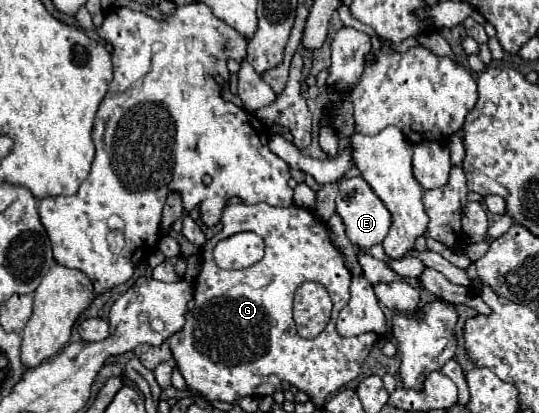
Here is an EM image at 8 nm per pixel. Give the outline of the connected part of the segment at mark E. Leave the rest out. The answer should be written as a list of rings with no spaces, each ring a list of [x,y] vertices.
[[[352,177],[344,179],[336,197],[336,213],[344,219],[346,225],[346,235],[356,247],[372,247],[384,241],[390,229],[390,211],[386,205],[378,199],[378,195],[370,189],[370,185],[362,177]]]

